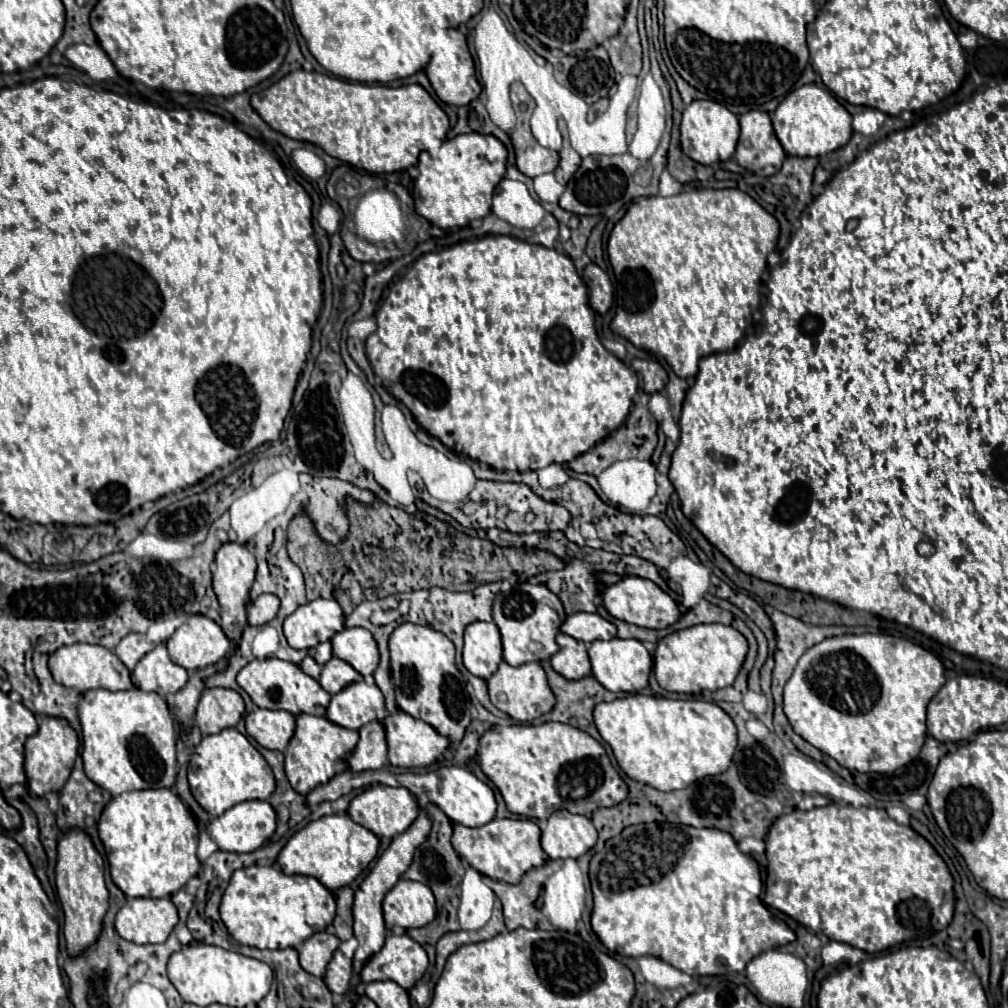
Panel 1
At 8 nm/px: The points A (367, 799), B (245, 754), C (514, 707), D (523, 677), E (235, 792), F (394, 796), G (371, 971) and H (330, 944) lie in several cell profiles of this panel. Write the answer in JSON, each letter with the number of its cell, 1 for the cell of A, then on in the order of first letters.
{"A":1,"B":2,"C":3,"D":3,"E":2,"F":1,"G":4,"H":5}

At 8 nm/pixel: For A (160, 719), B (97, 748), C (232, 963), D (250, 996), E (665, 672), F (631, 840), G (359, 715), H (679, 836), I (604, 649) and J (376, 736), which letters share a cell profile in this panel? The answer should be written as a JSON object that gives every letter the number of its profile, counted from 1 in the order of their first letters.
{"A":1,"B":1,"C":2,"D":2,"E":3,"F":4,"G":5,"H":4,"I":6,"J":7}

